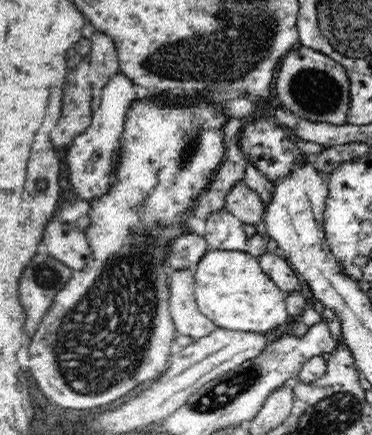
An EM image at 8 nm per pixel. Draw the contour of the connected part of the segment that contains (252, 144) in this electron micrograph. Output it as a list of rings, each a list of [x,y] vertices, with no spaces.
[[[273,119],[247,121],[242,128],[240,147],[254,165],[271,181],[291,172],[303,153],[295,146],[297,136],[273,123]]]

